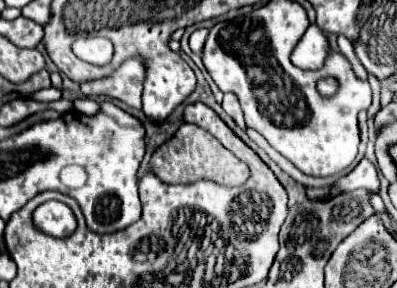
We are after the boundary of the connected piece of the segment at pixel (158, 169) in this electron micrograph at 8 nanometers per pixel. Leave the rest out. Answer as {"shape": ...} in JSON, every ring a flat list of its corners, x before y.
{"shape":[[191,123,181,125,175,137,153,153,149,167,163,183,193,183,197,179,215,179,219,183,231,181,231,187,237,187,245,183,250,176,247,164,239,161,235,155,231,155,231,151,227,151,203,127,197,127]]}

